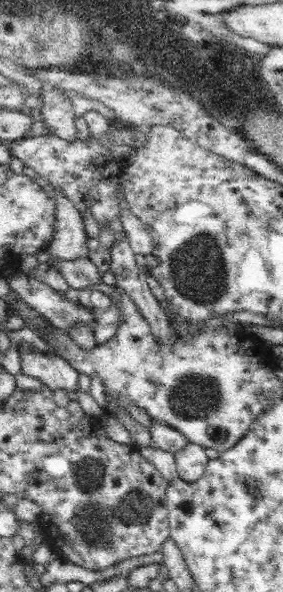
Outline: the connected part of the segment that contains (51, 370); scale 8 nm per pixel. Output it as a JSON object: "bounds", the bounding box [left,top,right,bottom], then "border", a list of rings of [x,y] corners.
{"bounds":[22,351,80,392],"border":[[[39,351],[38,354],[22,357],[22,364],[25,374],[44,379],[53,391],[63,389],[76,392],[79,389],[80,371],[61,355],[45,355]]]}

